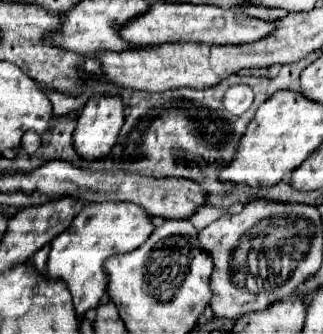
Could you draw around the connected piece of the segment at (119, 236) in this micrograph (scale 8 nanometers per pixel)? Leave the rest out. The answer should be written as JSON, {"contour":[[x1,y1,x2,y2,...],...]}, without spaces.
{"contour":[[90,202,76,214,72,224,52,240,46,274,48,278,62,278,68,282,74,308,78,316,82,316,100,304,100,298,108,288,108,274,104,270,106,258,142,246,154,228,152,216,138,204]]}

